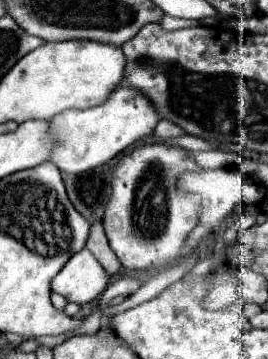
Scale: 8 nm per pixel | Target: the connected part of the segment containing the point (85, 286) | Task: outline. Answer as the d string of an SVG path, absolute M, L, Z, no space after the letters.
M83 248L73 254L61 272L51 280L51 290L65 296L69 302L87 304L93 302L105 288L109 276L97 262L97 258Z

